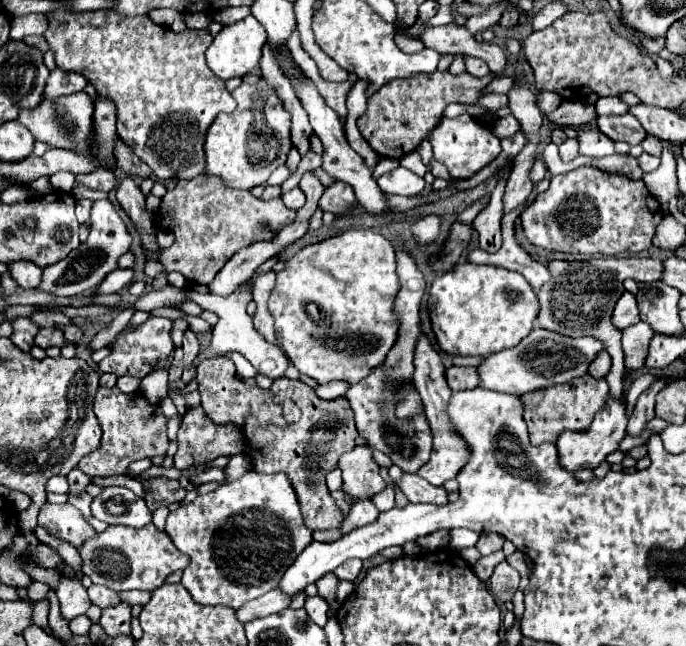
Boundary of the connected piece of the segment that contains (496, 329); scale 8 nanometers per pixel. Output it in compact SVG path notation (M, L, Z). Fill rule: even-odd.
M456 264L432 282L430 322L438 346L448 354L488 356L516 346L530 334L538 316L538 298L524 276L498 266Z

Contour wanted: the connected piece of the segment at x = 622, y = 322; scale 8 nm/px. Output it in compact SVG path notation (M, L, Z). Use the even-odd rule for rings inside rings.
M624 292L622 298L618 300L616 308L614 308L612 324L614 324L618 330L624 330L624 328L628 328L628 326L632 326L632 324L636 324L636 322L640 322L636 298L634 298L634 294Z

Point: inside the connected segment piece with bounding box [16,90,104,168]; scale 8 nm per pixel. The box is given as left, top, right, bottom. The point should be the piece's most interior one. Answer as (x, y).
(67, 123)

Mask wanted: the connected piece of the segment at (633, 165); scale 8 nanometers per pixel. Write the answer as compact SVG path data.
M612 154L608 158L600 158L596 164L596 168L604 170L604 172L612 172L612 174L624 174L632 180L642 178L642 170L636 162L636 158L632 156L620 156L620 154Z

